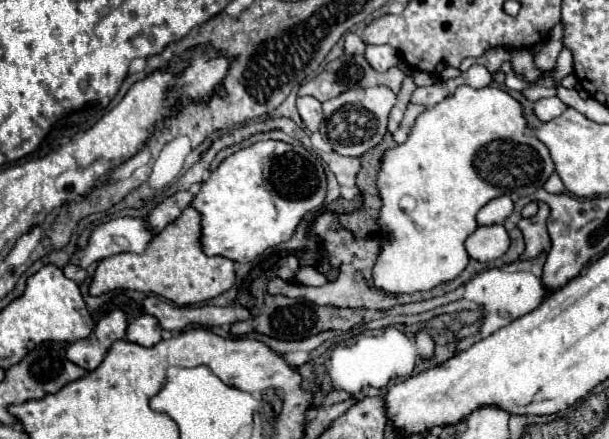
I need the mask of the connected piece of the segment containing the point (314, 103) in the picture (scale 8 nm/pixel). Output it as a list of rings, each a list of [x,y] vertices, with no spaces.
[[[299,96],[297,98],[297,108],[299,108],[299,116],[301,116],[305,128],[311,130],[311,132],[317,132],[321,120],[323,120],[321,102],[313,96]]]

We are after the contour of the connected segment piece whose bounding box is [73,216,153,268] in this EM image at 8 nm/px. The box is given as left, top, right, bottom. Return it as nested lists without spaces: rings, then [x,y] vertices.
[[[131,216],[113,218],[93,228],[87,246],[77,248],[73,260],[77,260],[79,266],[87,268],[89,264],[109,258],[113,254],[121,252],[141,254],[151,238],[153,234],[149,232],[149,228],[141,218],[131,218]]]

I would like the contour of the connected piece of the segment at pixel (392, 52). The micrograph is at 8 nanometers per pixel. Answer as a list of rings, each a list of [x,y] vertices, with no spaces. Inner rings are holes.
[[[367,44],[365,56],[367,56],[367,62],[377,72],[385,72],[393,64],[399,64],[399,56],[397,56],[397,50],[393,46],[373,46],[373,44]]]

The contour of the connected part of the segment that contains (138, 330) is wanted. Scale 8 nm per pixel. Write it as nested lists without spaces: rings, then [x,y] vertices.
[[[143,313],[135,318],[129,326],[127,326],[127,336],[129,342],[133,344],[141,344],[141,346],[155,346],[157,342],[161,342],[161,326],[157,322],[155,316],[149,316]]]

